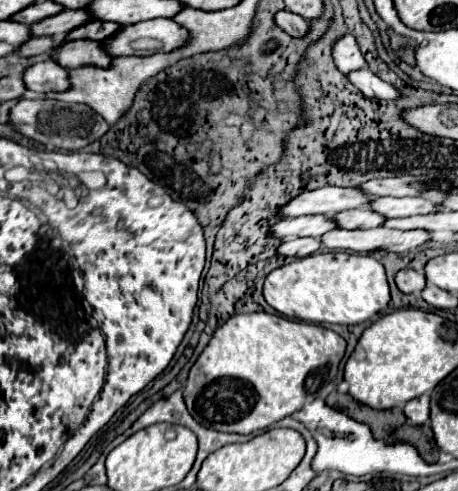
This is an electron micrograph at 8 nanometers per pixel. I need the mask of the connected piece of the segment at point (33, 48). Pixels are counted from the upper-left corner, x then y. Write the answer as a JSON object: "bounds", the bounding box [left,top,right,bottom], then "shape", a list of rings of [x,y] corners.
{"bounds":[16,37,58,57],"shape":[[[30,37],[30,41],[26,41],[24,47],[20,47],[16,53],[30,57],[30,55],[38,55],[38,53],[50,53],[50,49],[54,49],[54,47],[58,47],[58,45],[48,37]]]}

